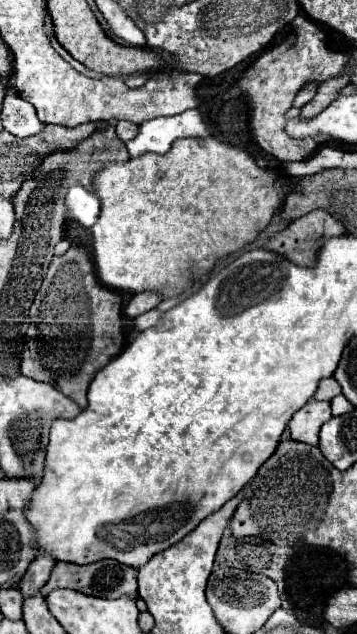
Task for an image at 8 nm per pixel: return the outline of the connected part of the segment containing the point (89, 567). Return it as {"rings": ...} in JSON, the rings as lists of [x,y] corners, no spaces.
{"rings":[[[101,559],[95,563],[87,563],[87,565],[59,561],[49,581],[43,585],[41,593],[49,595],[53,589],[75,589],[75,591],[95,595],[95,597],[105,597],[105,599],[119,599],[119,597],[137,599],[137,569],[121,565],[115,559]]]}

